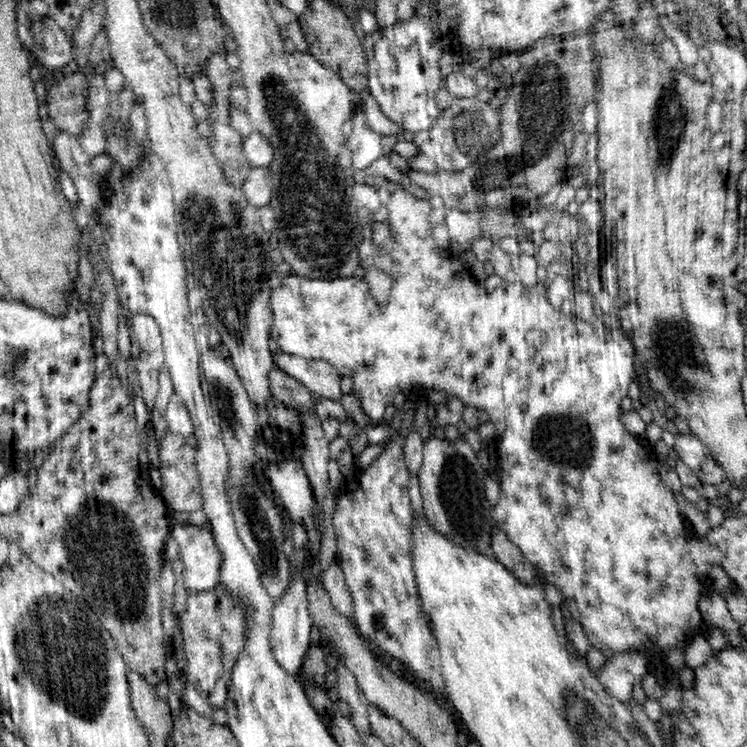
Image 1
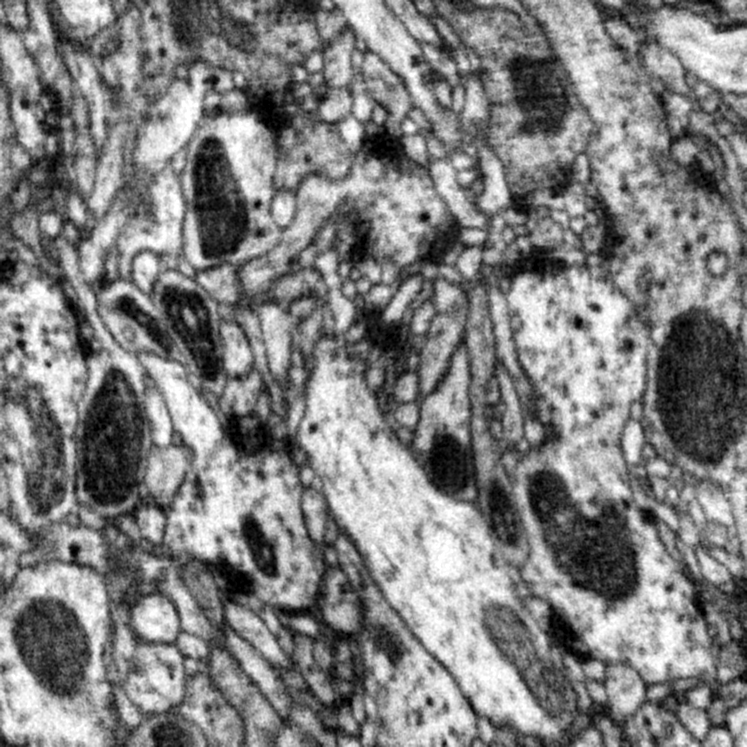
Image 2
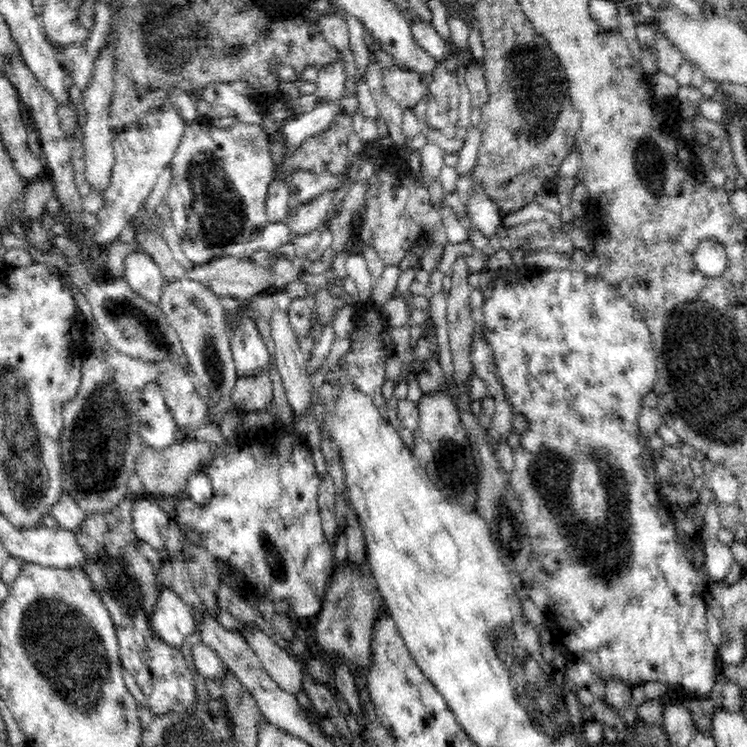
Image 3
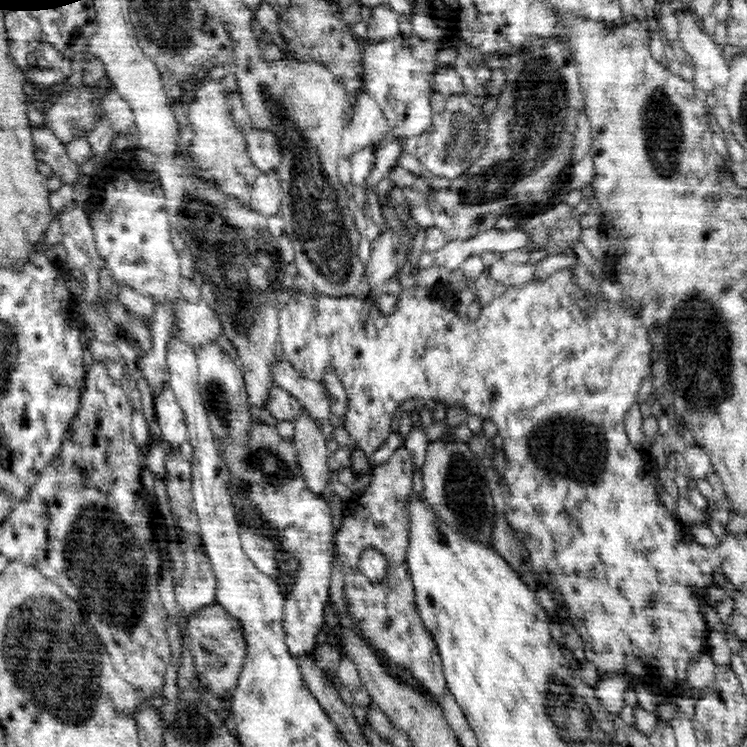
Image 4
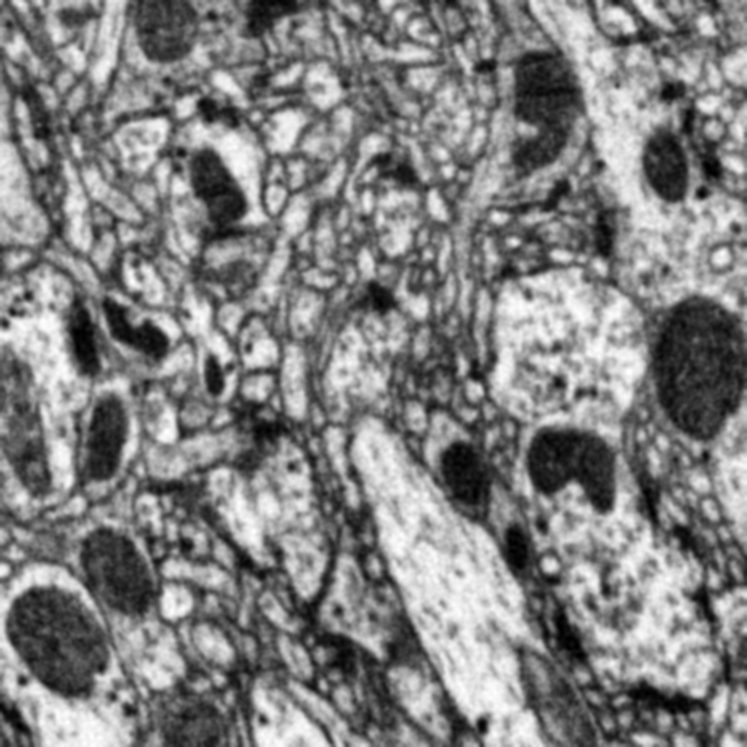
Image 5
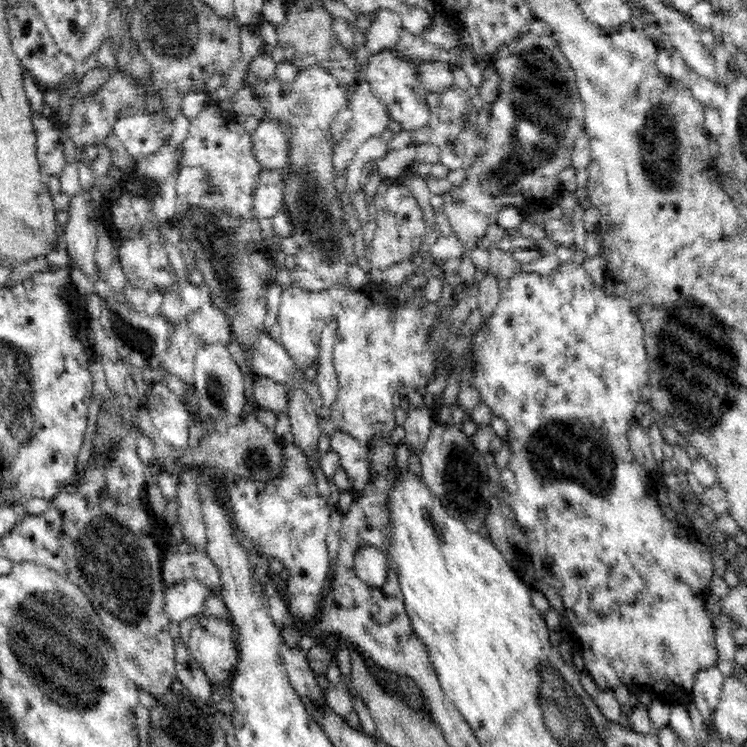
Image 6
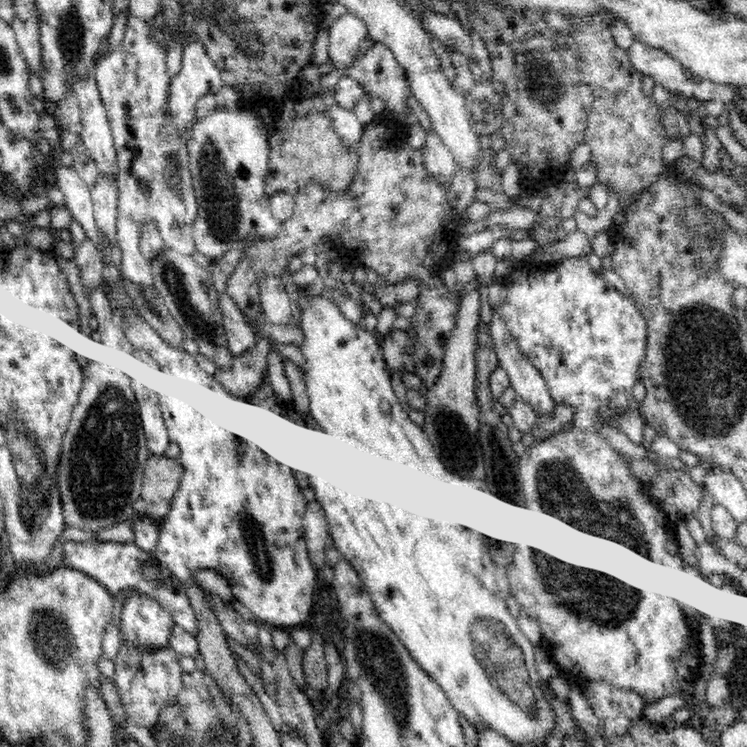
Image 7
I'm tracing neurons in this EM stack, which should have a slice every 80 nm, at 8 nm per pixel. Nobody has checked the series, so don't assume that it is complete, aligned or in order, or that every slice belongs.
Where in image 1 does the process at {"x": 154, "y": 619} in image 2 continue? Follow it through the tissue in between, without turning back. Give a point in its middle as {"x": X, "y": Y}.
{"x": 201, "y": 560}

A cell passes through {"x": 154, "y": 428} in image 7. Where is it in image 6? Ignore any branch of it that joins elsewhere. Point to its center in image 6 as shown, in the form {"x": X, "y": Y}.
{"x": 168, "y": 415}

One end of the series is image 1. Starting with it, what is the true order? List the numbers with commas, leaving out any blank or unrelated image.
1, 4, 6, 5, 3, 2, 7

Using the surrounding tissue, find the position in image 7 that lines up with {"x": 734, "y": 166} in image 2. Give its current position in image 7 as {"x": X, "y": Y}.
{"x": 730, "y": 157}

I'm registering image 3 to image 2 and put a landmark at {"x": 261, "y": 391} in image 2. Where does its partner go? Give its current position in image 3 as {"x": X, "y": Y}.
{"x": 271, "y": 384}

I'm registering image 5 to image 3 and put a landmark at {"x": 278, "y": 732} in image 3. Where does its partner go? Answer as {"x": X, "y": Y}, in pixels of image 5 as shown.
{"x": 285, "y": 713}

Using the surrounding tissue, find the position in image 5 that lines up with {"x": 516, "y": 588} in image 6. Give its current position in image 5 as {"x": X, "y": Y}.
{"x": 517, "y": 589}

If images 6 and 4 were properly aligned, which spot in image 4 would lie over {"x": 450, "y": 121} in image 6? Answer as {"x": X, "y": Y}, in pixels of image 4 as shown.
{"x": 448, "y": 126}

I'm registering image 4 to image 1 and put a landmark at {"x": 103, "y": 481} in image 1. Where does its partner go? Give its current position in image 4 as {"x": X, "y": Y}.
{"x": 102, "y": 482}

